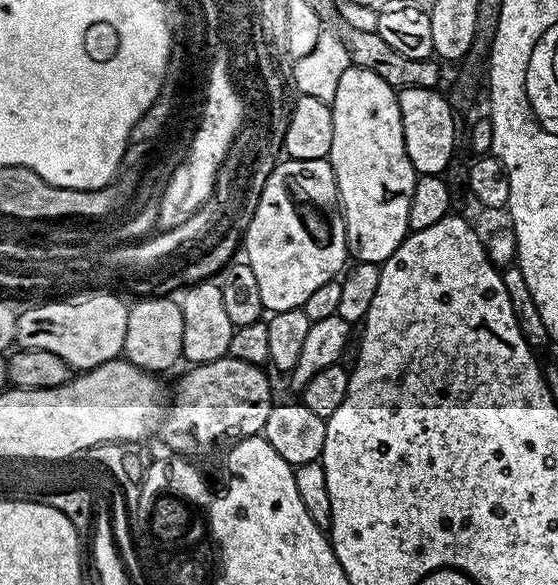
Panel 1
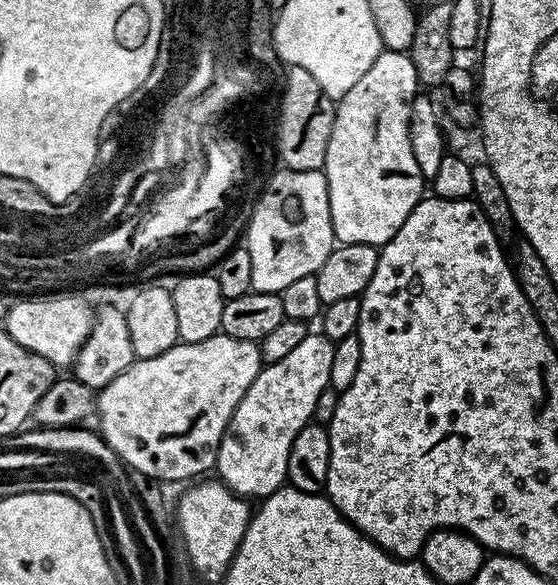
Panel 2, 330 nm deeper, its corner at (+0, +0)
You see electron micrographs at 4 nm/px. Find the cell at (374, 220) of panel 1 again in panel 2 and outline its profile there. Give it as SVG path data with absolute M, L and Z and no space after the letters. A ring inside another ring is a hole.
M381 50L378 58L374 58L374 66L358 78L350 94L339 100L322 171L328 180L332 229L340 244L387 244L394 234L398 234L402 222L406 222L416 203L425 195L426 181L420 175L414 150L410 146L412 106L417 95L418 81L411 55L408 52Z

